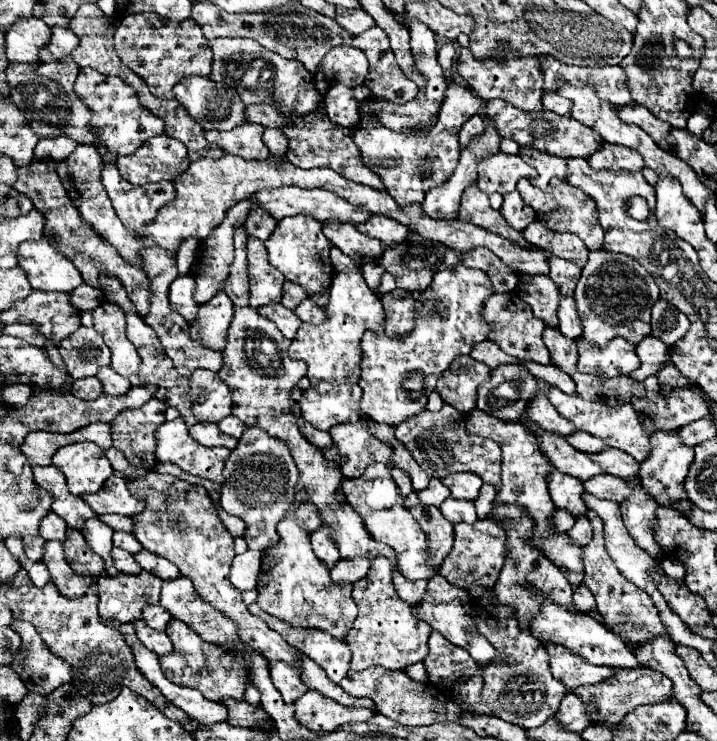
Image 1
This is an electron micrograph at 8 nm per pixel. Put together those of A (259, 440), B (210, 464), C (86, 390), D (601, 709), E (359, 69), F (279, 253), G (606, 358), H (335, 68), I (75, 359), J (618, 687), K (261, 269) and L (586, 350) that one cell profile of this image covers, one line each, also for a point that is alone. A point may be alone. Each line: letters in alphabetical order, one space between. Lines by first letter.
A
B
C
D J
E H
F
G L
I
K

